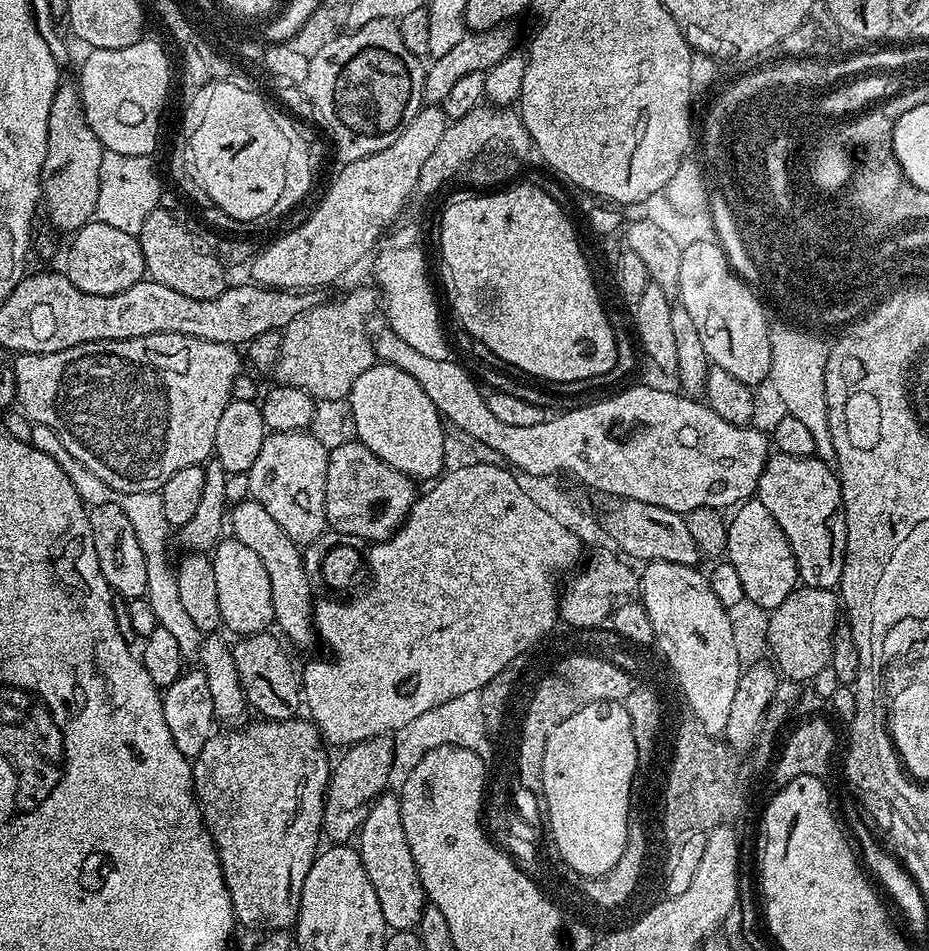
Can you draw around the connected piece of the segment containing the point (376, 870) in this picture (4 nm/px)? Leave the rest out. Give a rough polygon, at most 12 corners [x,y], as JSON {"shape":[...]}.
{"shape":[[400,797],[372,801],[362,866],[392,930],[422,918],[424,887],[402,830]]}

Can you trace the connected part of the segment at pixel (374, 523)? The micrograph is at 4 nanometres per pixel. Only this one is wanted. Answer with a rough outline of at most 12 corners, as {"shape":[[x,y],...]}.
{"shape":[[353,438],[328,453],[328,528],[400,529],[415,479]]}

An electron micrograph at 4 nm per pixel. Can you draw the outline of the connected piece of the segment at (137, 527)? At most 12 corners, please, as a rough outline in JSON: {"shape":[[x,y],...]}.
{"shape":[[159,492],[121,493],[146,560],[146,599],[186,660],[204,634],[179,598]]}

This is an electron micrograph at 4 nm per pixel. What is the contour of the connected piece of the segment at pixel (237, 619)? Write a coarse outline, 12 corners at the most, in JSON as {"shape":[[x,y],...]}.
{"shape":[[250,546],[210,553],[220,623],[237,637],[275,621],[270,574]]}

